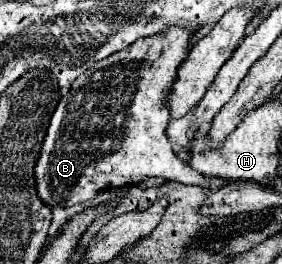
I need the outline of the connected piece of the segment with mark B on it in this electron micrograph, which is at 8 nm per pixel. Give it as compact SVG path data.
M170 28L162 36L136 40L74 80L50 118L42 158L34 168L38 196L46 206L72 208L94 200L106 190L138 186L150 178L200 186L210 186L216 180L182 164L164 136L170 120L166 100L190 42L192 34L186 28Z

